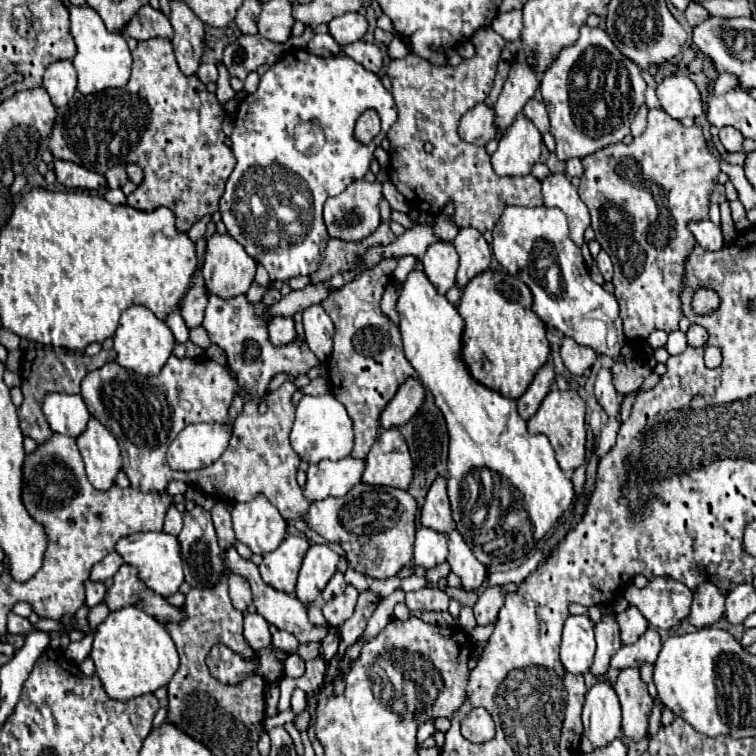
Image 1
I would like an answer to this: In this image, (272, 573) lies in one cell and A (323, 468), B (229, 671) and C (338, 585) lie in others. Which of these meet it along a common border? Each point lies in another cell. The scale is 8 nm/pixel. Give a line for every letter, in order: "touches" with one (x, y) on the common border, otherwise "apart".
A: apart
B: apart
C: apart

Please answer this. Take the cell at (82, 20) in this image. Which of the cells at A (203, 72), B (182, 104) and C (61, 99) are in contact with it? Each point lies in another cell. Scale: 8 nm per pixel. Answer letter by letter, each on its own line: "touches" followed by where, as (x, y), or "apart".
A: apart
B: touches (112, 87)
C: touches (76, 75)

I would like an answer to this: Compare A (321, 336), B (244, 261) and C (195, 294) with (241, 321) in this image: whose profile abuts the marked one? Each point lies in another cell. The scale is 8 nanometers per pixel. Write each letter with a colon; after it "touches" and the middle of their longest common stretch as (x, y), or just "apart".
A: touches (312, 351)
B: touches (223, 298)
C: touches (204, 310)

